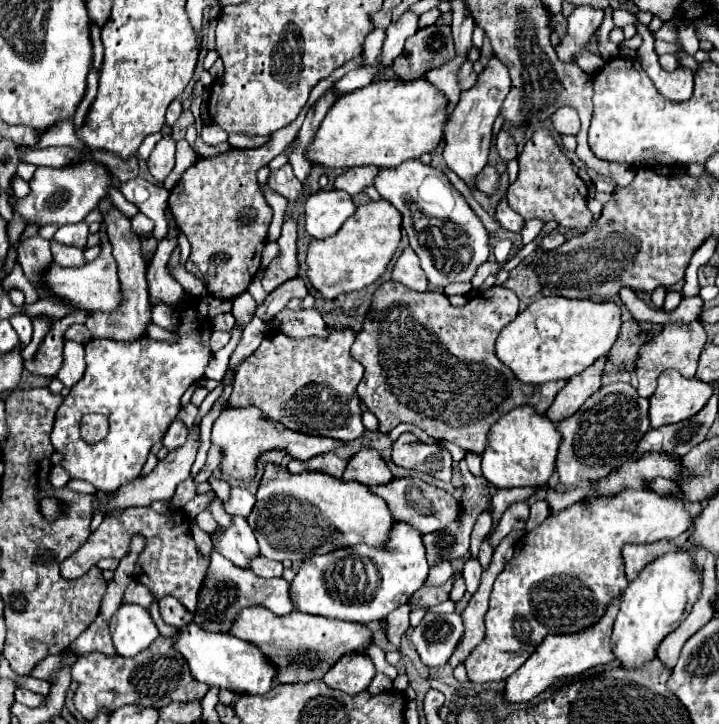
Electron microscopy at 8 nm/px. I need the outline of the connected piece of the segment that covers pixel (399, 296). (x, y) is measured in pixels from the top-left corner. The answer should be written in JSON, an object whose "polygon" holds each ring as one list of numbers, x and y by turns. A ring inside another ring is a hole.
{"polygon":[[394,279,382,283,376,289,350,355,364,365,364,377,358,385,358,397,376,415,380,433,388,433,398,423,412,423,436,441,450,441,466,451,480,455,486,449,490,427,502,415,520,405,532,405,538,413,546,413,554,403,556,393,566,385,566,381,546,383,544,397,542,385,524,385,516,381,514,373,494,355,494,341,498,333,518,315,516,293,502,285,486,289,482,293,492,297,474,297,464,307,454,307,444,293,418,293]]}

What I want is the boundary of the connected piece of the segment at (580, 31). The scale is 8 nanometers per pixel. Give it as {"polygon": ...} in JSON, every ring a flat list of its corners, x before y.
{"polygon":[[580,5,572,11,568,17,568,35,556,47,556,53,564,63,572,63,572,55,586,49,586,43,594,37,596,29,602,23,602,17,604,11,588,5]]}

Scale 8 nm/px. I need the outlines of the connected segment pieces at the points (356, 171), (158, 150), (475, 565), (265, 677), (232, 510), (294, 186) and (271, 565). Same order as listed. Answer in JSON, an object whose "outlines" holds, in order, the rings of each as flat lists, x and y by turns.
{"outlines":[[[354,167,344,171,338,179,336,179,336,189,346,191,348,195,356,195,362,193,366,187,370,187,374,183,374,177,380,173,380,169,376,167]],[[162,137,154,151,148,157,148,169,156,177,156,181,164,181,168,173,174,169,174,151,176,151,176,141,172,137]],[[470,557,464,567,462,567,462,577,464,577,464,583,466,583,466,589,468,593,474,593,478,589,478,583,480,583,480,575,482,575,482,565,476,557]],[[188,623,178,629,172,643,174,649,182,653,182,657,188,661,192,677,210,687,250,695,250,693,268,693,268,689,272,689,274,685,276,671,272,669,272,665,268,665,266,657,262,657,262,653,248,641,240,641,238,637,232,637,228,633,212,633,196,623]],[[232,485,232,487,230,487,230,497,228,497,228,501,224,503,224,509,226,509,230,515,246,517,246,515,252,511,254,501,256,501,256,499,254,499,252,493,248,493,248,491,242,489,242,487]],[[284,165,278,171,272,171,270,177,268,177,268,185,276,193,284,195,288,201,296,201,298,195,300,195,300,189,302,189,302,183,296,179,290,165]],[[254,557,252,559,252,573,256,573,258,577,280,577,282,575,282,563,280,561,268,561,266,557]]]}

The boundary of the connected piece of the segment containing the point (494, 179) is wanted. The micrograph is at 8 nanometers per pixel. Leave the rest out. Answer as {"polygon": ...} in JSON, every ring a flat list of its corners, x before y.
{"polygon":[[486,165,480,173,480,177,476,177,476,181,478,181,478,189,482,193,486,193,488,197,492,197,498,191,498,185,500,185,500,173,494,165]]}

